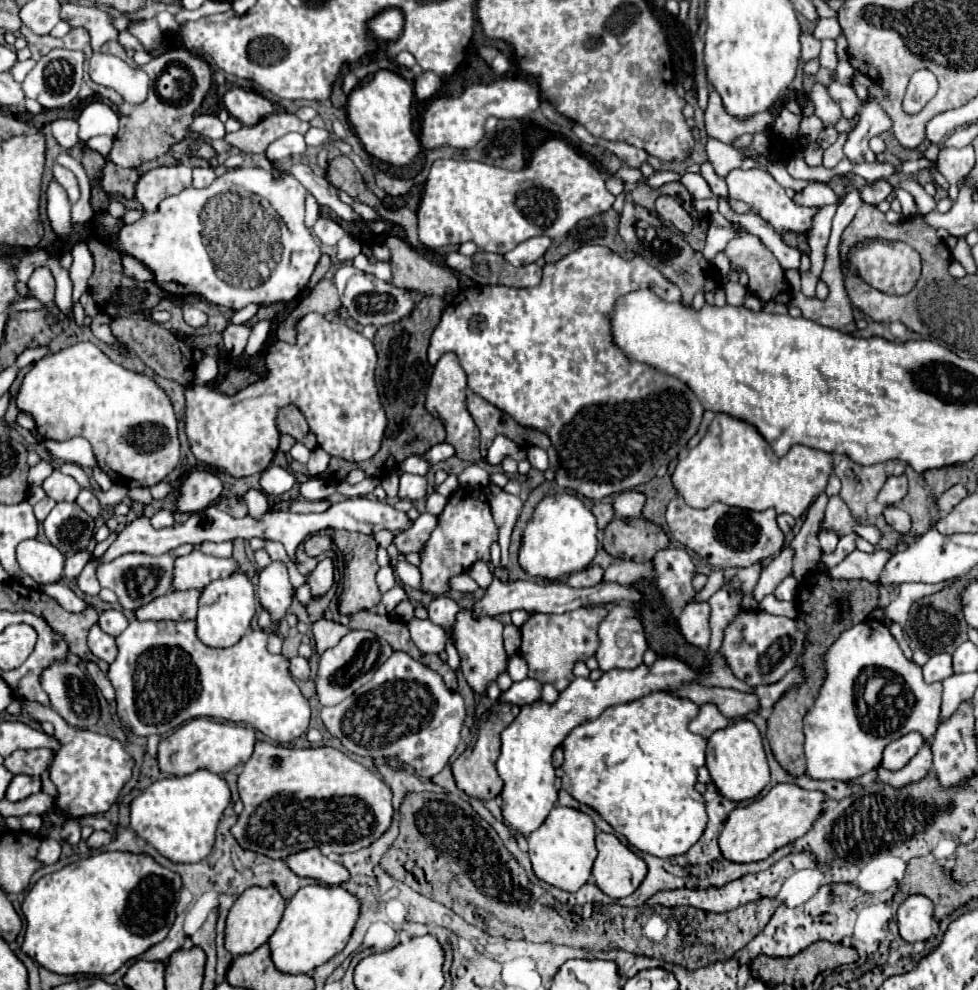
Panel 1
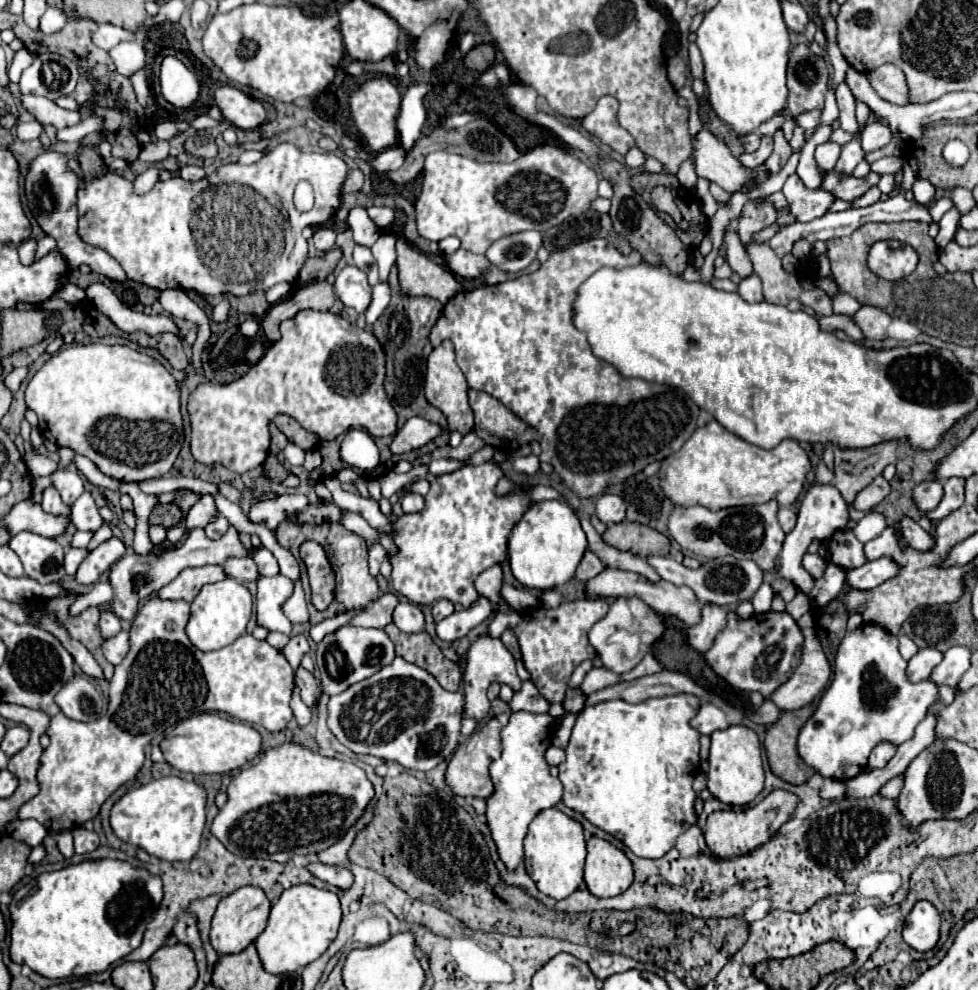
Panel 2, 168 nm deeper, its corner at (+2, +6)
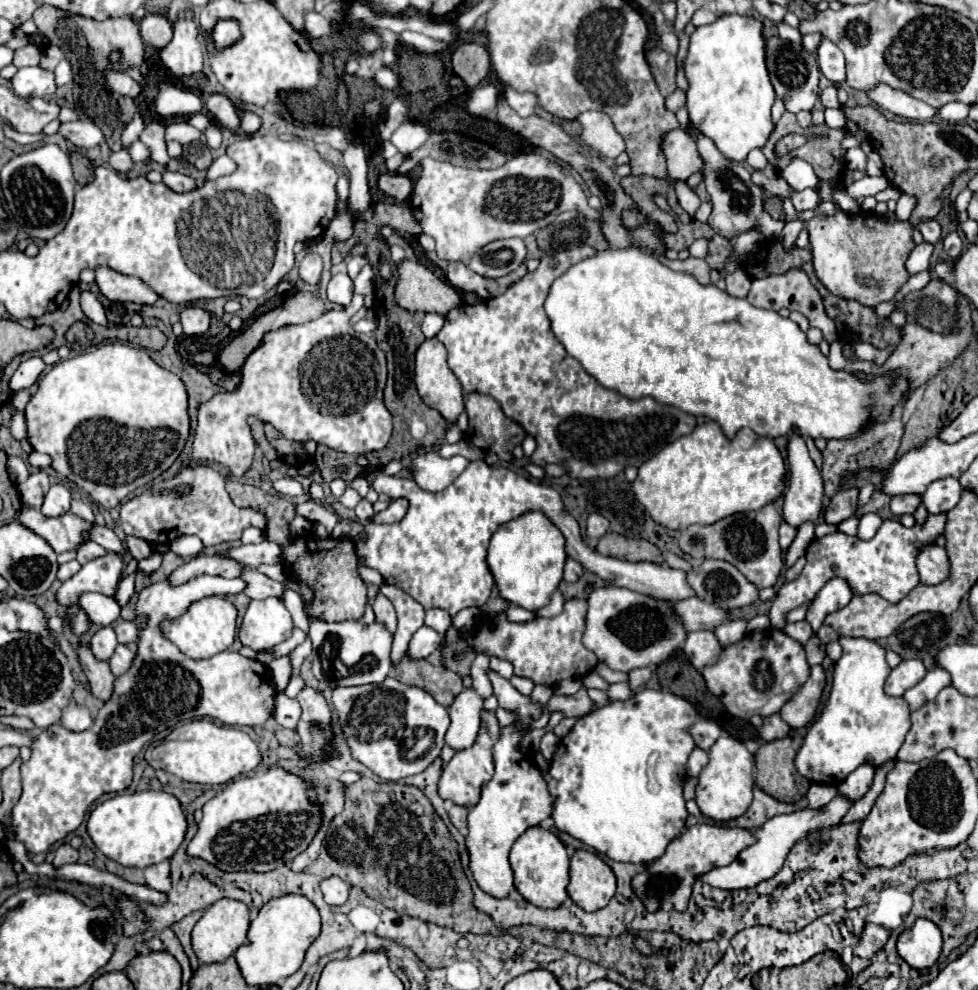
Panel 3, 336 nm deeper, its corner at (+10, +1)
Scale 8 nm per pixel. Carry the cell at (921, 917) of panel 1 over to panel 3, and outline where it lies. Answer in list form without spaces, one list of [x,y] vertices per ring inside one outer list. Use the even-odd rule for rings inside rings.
[[[916,919],[916,923],[898,937],[898,955],[912,969],[932,967],[942,953],[940,929],[928,919]]]

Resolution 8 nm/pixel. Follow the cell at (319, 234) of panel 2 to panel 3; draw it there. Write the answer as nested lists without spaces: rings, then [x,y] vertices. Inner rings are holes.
[[[306,253],[306,257],[300,261],[298,265],[300,271],[300,279],[304,283],[310,285],[318,285],[320,283],[320,273],[322,273],[322,257],[318,253]]]

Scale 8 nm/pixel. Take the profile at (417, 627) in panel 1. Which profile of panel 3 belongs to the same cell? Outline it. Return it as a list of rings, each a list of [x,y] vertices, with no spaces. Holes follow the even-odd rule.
[[[378,593],[374,597],[372,607],[374,607],[374,613],[376,613],[376,621],[384,623],[394,633],[396,631],[396,611],[394,611],[394,605],[390,603],[390,599],[384,597],[382,593]]]

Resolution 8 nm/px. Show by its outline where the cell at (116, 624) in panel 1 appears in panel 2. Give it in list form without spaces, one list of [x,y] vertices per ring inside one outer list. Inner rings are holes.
[[[104,610],[104,612],[100,614],[100,632],[102,632],[102,636],[104,636],[104,638],[110,638],[110,636],[116,636],[120,630],[122,630],[120,618],[118,618],[114,612]]]

